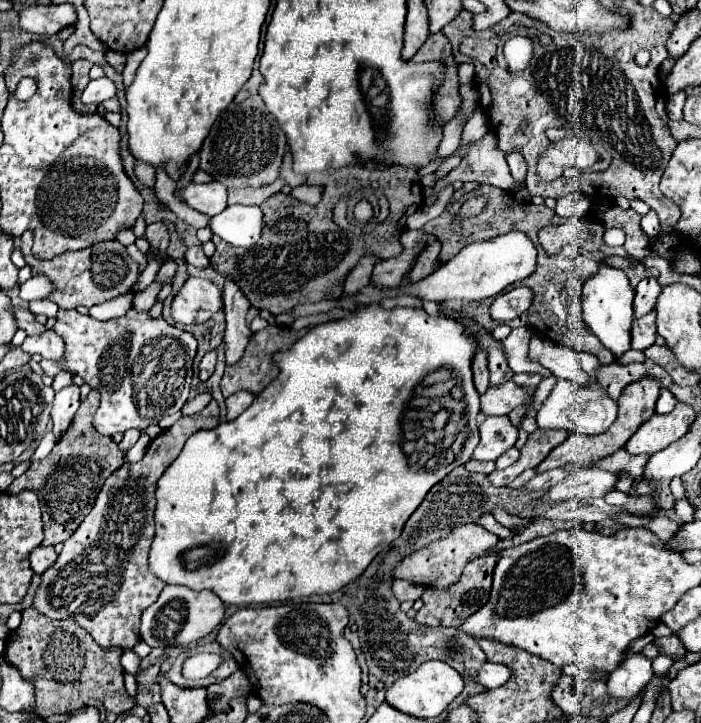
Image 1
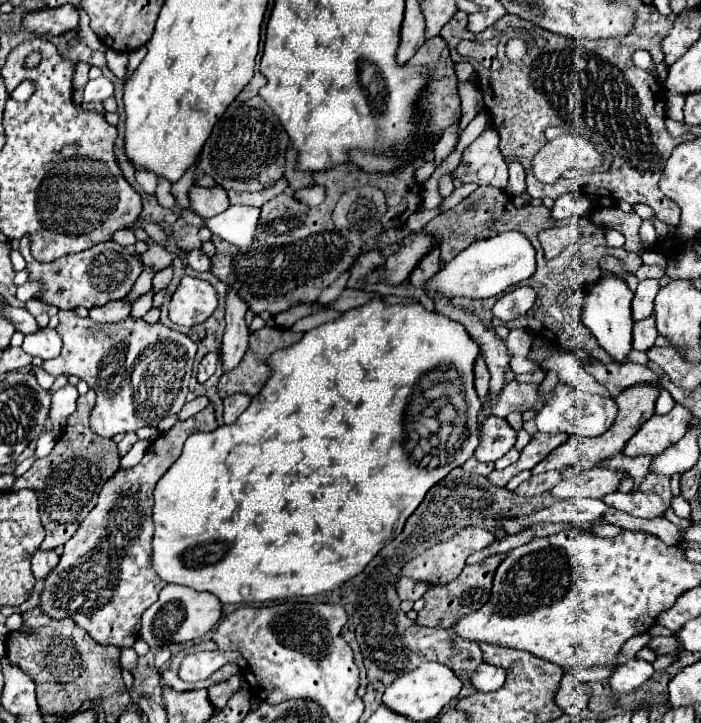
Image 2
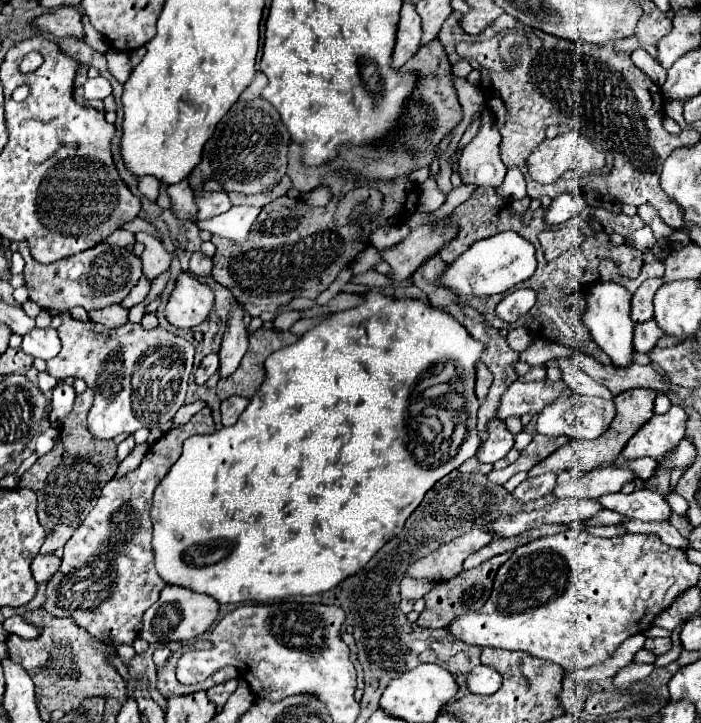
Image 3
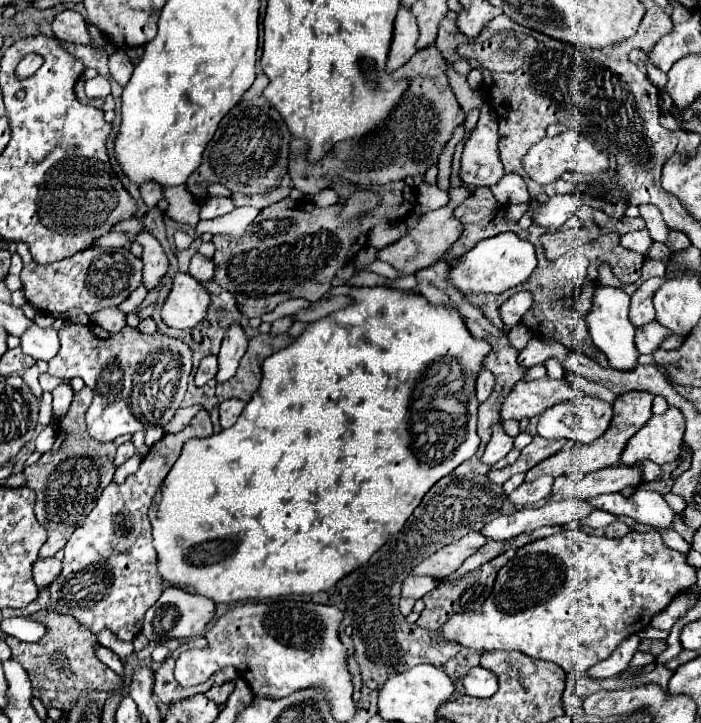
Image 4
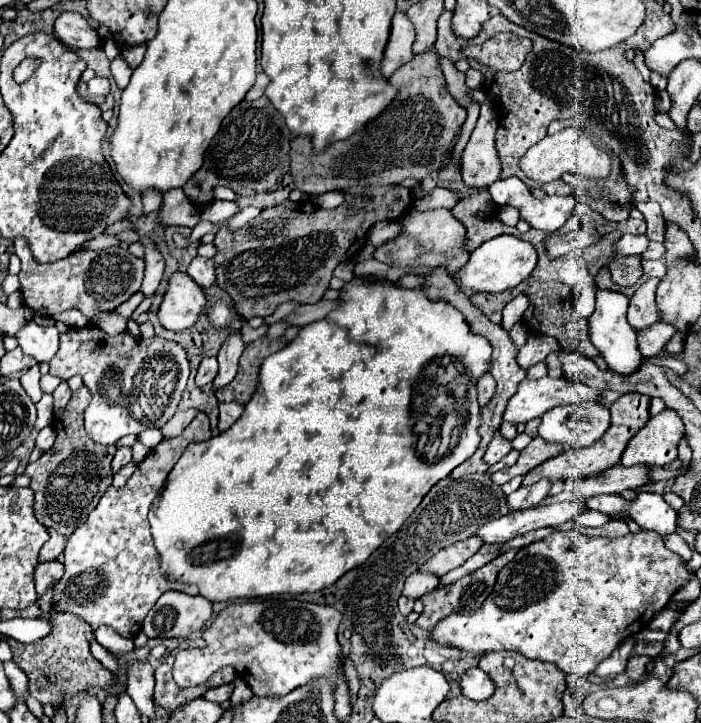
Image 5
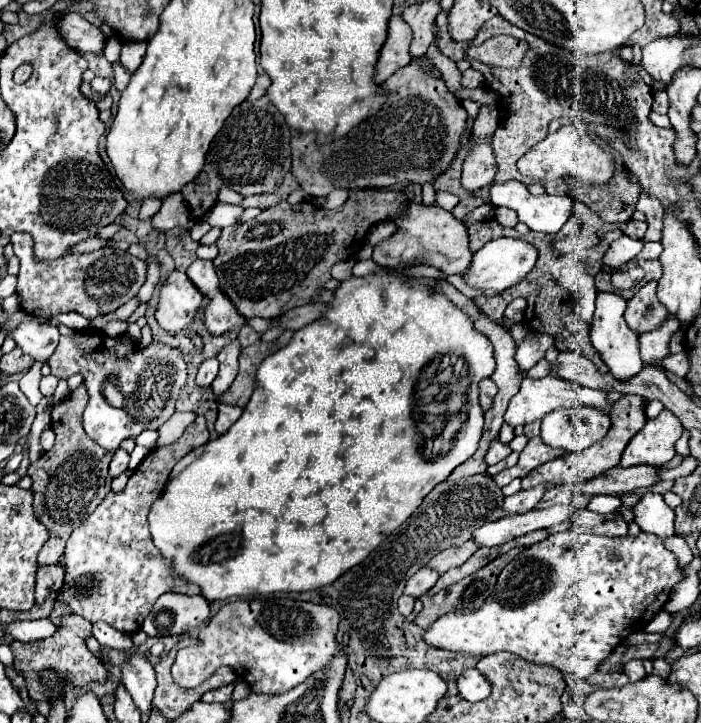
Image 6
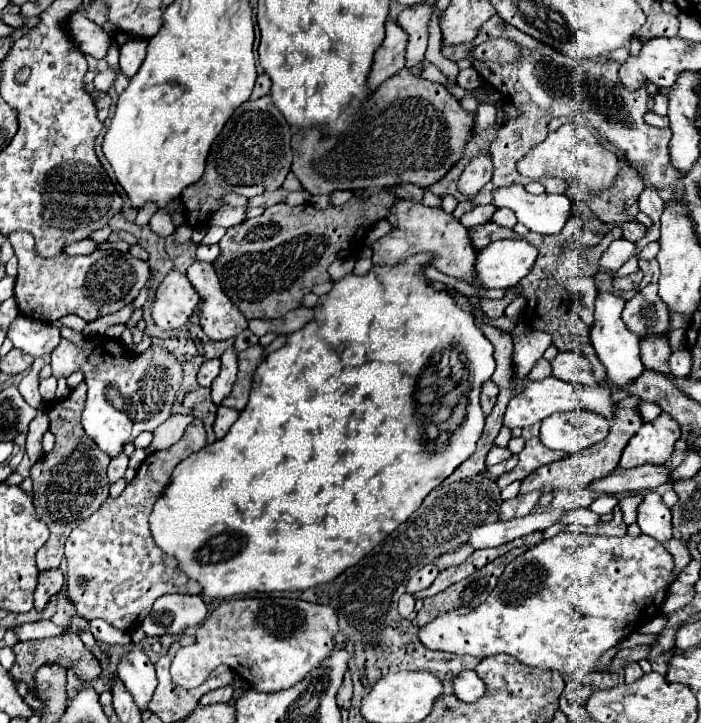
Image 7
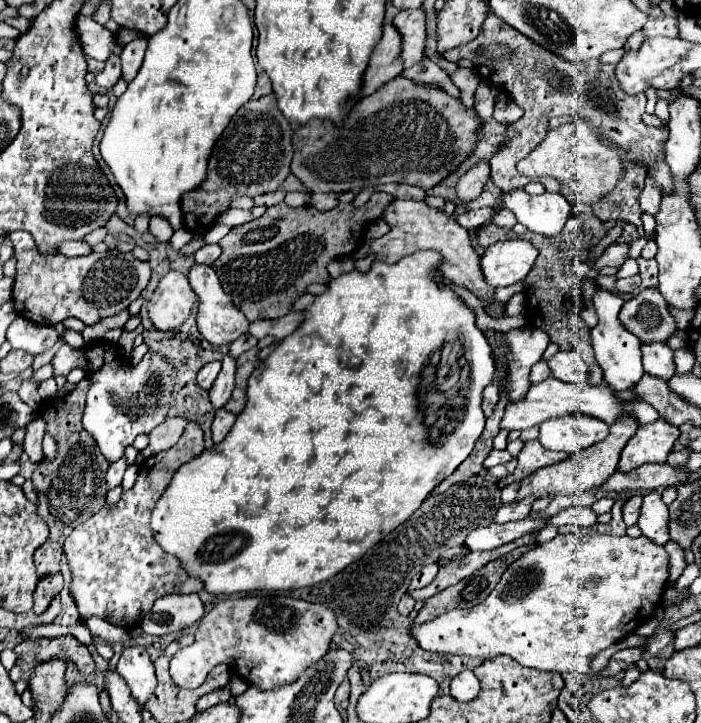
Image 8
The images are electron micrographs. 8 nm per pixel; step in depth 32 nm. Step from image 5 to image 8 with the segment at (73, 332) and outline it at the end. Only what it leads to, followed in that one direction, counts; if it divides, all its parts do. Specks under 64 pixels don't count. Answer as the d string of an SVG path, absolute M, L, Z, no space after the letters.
M104 340L88 344L84 352L62 344L52 360L52 366L54 374L62 376L66 376L76 366L86 370L90 378L90 390L82 422L92 438L98 442L98 448L106 456L108 464L120 460L124 456L124 450L134 444L134 438L138 434L148 434L166 418L170 394L174 388L174 368L158 354L146 354L138 366L132 366L124 362L116 346L104 344Z

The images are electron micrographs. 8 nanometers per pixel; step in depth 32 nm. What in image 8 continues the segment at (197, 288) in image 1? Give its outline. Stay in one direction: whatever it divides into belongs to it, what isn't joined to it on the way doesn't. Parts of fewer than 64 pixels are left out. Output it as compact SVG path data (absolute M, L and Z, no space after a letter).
M170 270L148 300L148 318L156 330L178 328L190 316L196 300L186 274Z

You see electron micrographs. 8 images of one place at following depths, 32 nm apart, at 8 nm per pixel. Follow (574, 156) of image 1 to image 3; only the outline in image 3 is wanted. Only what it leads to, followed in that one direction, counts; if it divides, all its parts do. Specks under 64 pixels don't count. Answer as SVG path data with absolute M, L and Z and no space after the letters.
M566 132L560 134L556 138L546 138L544 142L540 142L527 160L528 171L530 176L540 184L552 184L556 182L566 172L566 170L578 170L582 174L590 174L596 172L600 168L604 168L606 158L602 152L598 152L584 136L580 136L578 132Z

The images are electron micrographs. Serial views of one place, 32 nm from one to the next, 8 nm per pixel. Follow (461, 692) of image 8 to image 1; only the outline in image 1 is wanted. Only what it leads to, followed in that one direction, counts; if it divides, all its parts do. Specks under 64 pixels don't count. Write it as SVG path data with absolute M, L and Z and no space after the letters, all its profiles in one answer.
M486 662L486 664L478 670L476 682L478 682L484 690L494 690L494 688L500 688L500 686L508 680L508 674L510 674L510 670L508 670L506 666Z

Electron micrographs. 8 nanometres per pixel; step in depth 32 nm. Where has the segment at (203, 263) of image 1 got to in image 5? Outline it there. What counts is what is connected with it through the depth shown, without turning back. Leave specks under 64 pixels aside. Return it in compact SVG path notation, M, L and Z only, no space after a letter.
M196 256L192 260L192 264L188 266L186 274L202 286L202 290L208 290L216 284L216 274L214 274L214 262L208 260L208 258L202 258L202 256Z

